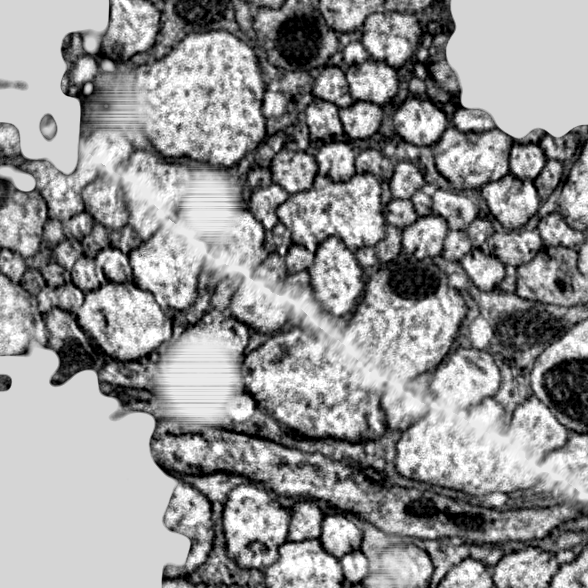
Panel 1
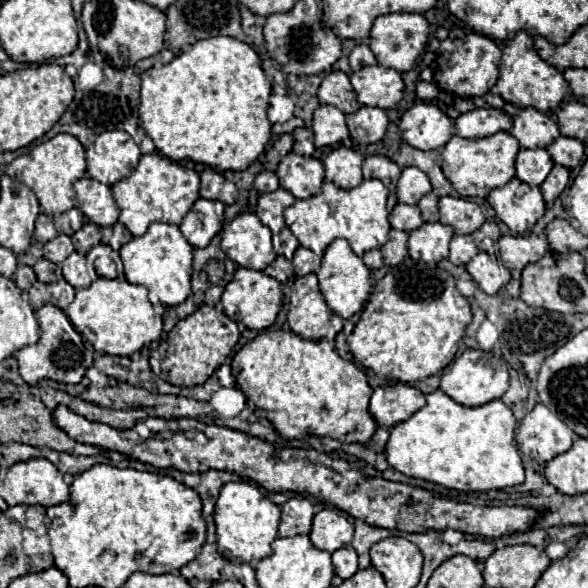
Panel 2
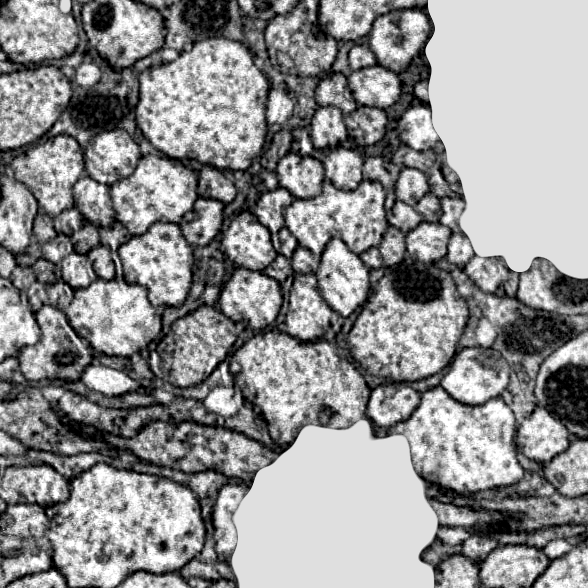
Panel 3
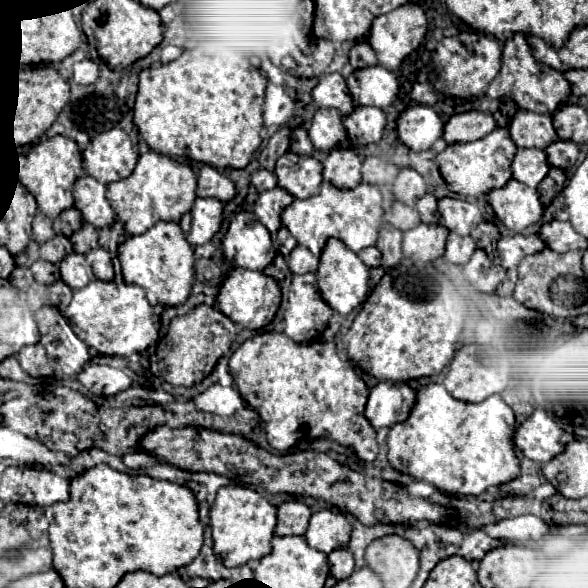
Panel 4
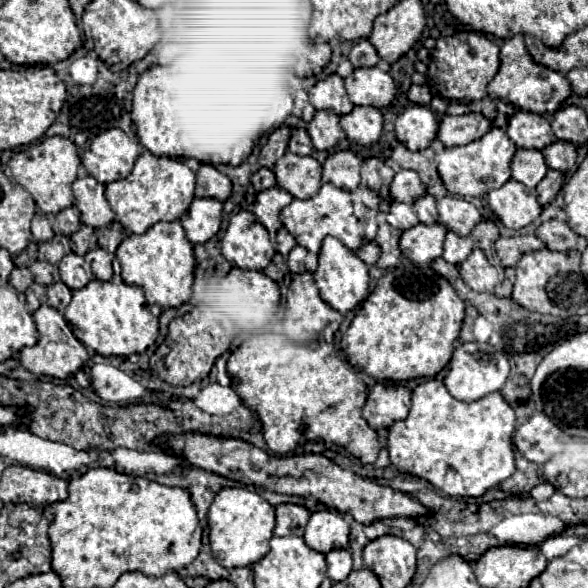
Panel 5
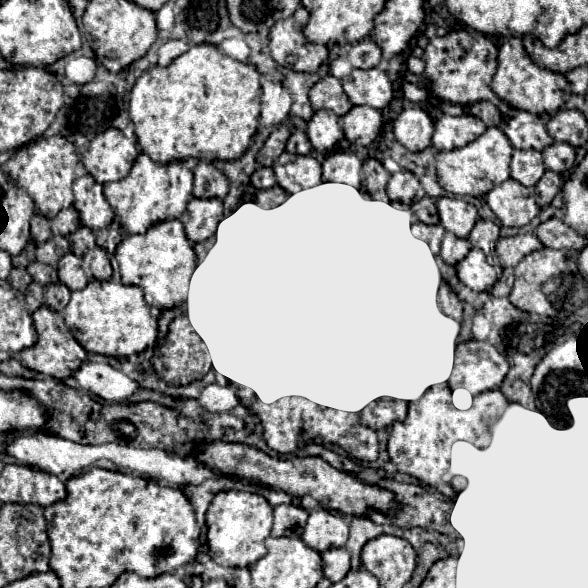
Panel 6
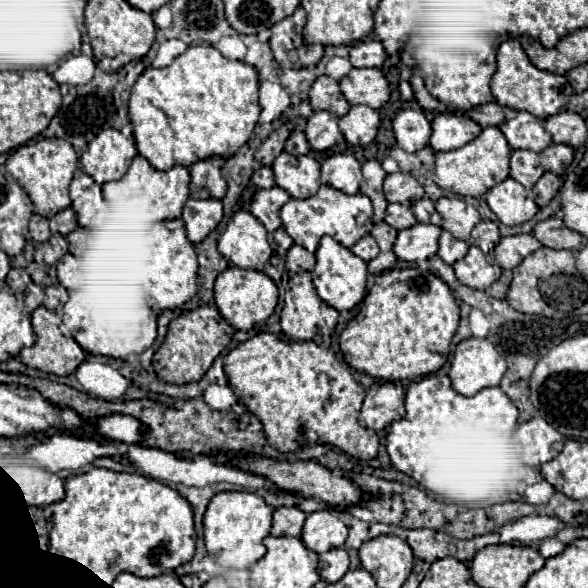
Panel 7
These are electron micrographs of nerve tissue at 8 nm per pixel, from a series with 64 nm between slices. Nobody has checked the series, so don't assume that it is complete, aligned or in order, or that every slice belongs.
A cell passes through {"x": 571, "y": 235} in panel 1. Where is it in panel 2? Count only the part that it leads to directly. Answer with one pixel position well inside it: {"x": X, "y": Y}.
{"x": 562, "y": 238}

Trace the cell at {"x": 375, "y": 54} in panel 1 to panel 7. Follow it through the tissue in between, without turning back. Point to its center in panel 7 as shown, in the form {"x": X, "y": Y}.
{"x": 401, "y": 10}

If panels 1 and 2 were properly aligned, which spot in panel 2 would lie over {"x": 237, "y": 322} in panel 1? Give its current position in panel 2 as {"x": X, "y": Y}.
{"x": 229, "y": 318}

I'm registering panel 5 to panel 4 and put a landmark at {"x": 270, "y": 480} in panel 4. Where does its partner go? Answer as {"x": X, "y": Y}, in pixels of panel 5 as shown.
{"x": 270, "y": 480}

